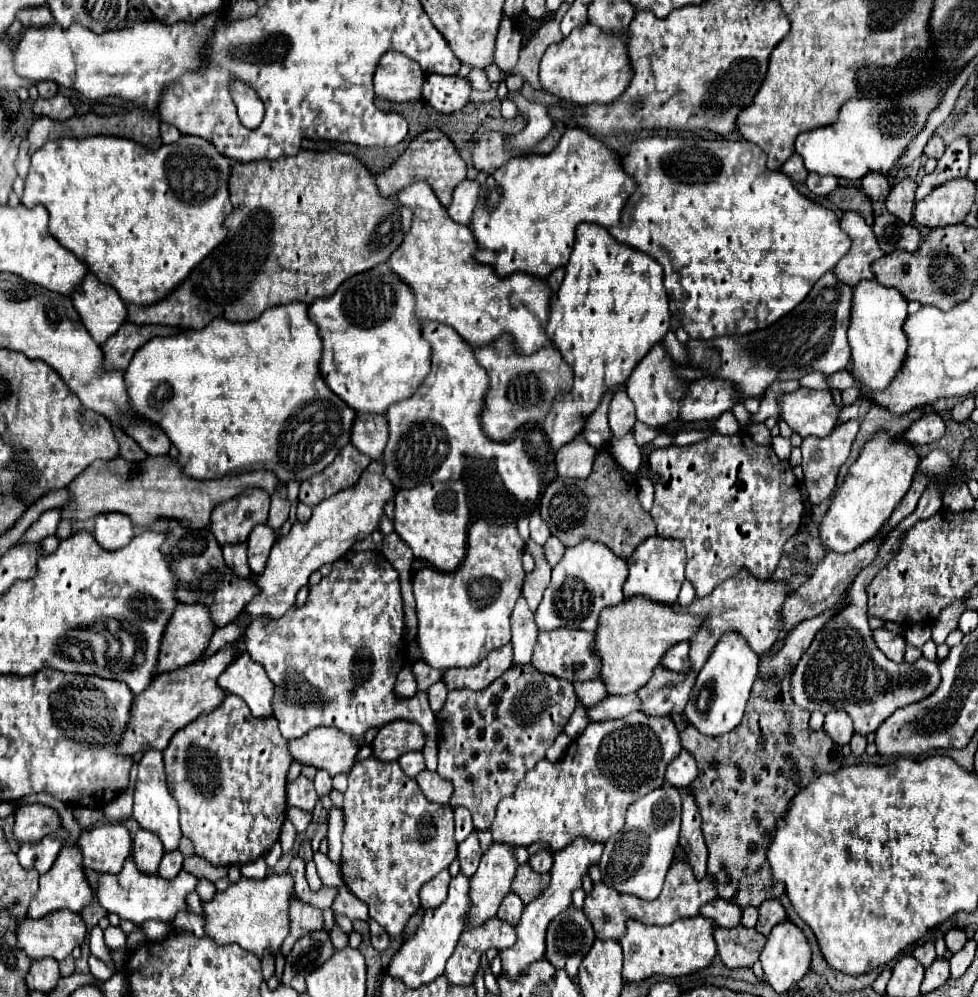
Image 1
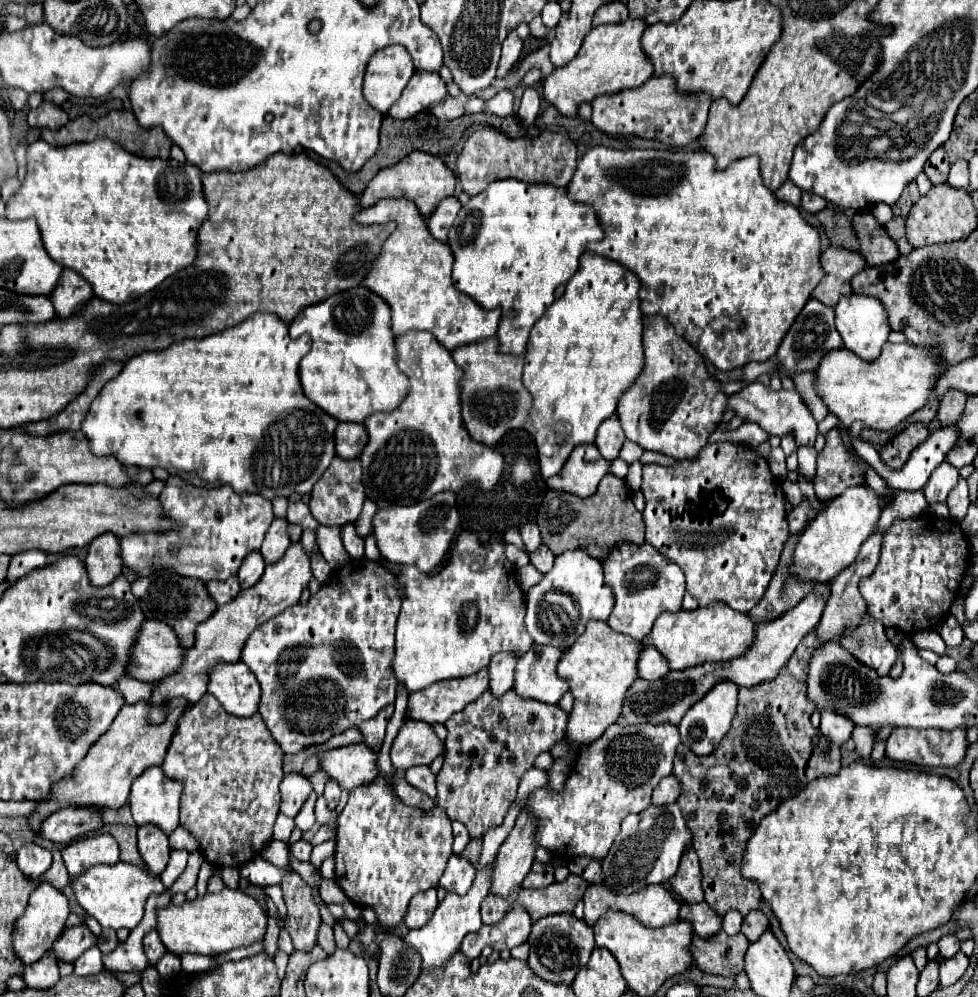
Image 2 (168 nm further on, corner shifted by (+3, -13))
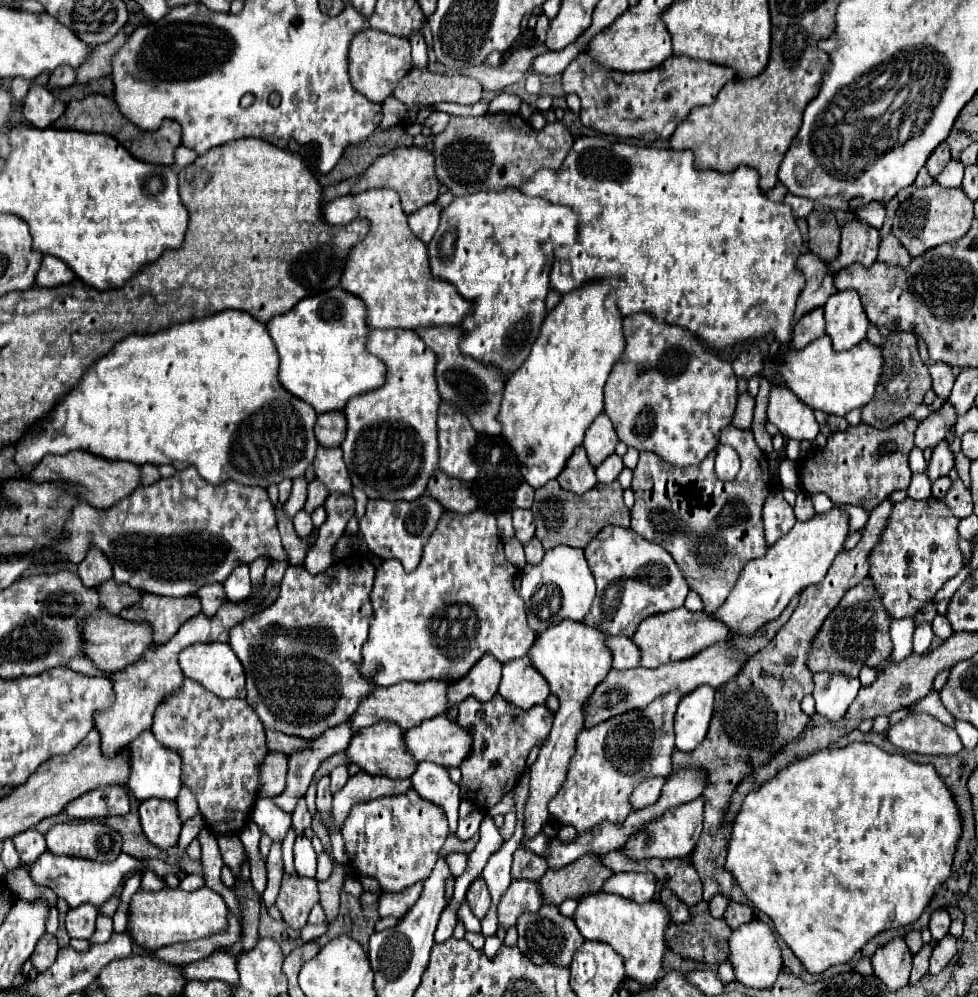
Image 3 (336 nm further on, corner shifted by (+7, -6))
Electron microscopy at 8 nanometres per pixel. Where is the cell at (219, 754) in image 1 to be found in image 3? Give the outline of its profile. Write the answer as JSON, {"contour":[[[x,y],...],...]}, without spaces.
{"contour":[[[184,679],[180,689],[164,697],[164,701],[154,711],[154,723],[152,733],[156,739],[178,751],[182,757],[182,783],[196,795],[200,813],[206,819],[206,825],[212,833],[234,833],[240,835],[240,829],[244,829],[246,821],[252,815],[252,807],[256,801],[256,789],[258,789],[258,763],[268,753],[266,737],[264,737],[264,725],[252,713],[252,707],[246,703],[246,699],[220,699],[200,685],[196,681]]]}

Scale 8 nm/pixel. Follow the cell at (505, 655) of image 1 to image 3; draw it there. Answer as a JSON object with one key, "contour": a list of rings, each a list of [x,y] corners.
{"contour":[[[426,681],[420,685],[400,683],[400,685],[392,685],[388,689],[376,687],[372,693],[368,693],[360,701],[358,709],[352,713],[352,717],[350,717],[352,733],[356,735],[364,727],[380,723],[380,721],[392,721],[392,723],[398,723],[402,729],[412,729],[412,727],[420,725],[422,721],[444,713],[444,693],[446,691],[448,691],[448,683],[444,683],[444,681]]]}

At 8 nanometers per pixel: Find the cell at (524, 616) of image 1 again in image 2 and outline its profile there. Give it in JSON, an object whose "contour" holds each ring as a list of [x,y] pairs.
{"contour":[[[504,652],[492,658],[488,668],[490,668],[490,692],[494,696],[502,696],[514,686],[516,664],[518,664],[518,656],[512,652]]]}

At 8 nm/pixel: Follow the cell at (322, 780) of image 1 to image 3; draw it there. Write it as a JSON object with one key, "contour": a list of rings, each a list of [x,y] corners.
{"contour":[[[340,765],[340,767],[332,769],[332,773],[330,773],[330,779],[332,779],[332,785],[330,785],[330,791],[332,791],[332,793],[340,791],[340,789],[342,789],[344,785],[346,785],[348,777],[350,777],[350,773],[348,773],[348,765]]]}

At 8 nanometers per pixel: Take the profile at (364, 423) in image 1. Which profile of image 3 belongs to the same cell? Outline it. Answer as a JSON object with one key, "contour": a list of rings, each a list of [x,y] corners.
{"contour":[[[330,411],[330,413],[318,415],[314,435],[316,435],[316,441],[324,447],[338,447],[340,441],[344,439],[344,429],[346,429],[344,413]]]}

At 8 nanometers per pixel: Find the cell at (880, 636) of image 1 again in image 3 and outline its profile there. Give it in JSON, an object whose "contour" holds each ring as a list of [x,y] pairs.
{"contour":[[[864,579],[860,585],[846,591],[840,605],[826,617],[824,625],[812,639],[812,651],[808,655],[808,669],[828,669],[830,673],[842,671],[850,677],[858,677],[864,665],[878,667],[882,661],[890,659],[892,639],[890,639],[892,617],[886,613],[880,595],[876,595],[874,583]]]}

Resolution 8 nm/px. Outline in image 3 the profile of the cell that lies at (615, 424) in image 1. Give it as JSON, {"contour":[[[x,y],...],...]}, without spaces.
{"contour":[[[600,413],[592,421],[592,425],[588,427],[586,437],[584,437],[584,449],[588,453],[588,461],[594,467],[600,465],[608,455],[614,453],[616,443],[618,443],[618,437],[616,437],[612,423],[608,421],[608,415]]]}

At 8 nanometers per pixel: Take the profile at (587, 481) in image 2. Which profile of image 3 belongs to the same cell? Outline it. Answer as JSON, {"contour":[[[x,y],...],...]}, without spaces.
{"contour":[[[578,447],[576,453],[572,453],[564,473],[558,477],[558,483],[562,489],[582,495],[586,491],[590,491],[598,481],[594,475],[594,467],[590,465],[584,447]]]}

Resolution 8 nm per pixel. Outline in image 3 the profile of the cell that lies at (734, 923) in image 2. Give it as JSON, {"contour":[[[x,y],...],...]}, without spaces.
{"contour":[[[714,895],[714,897],[712,897],[712,901],[708,903],[708,911],[710,911],[710,915],[712,915],[712,917],[722,919],[726,905],[728,905],[728,897],[724,897],[724,895]]]}

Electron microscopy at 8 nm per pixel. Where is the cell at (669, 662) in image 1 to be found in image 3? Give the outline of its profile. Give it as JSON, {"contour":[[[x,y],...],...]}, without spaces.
{"contour":[[[606,637],[606,647],[612,651],[612,669],[632,669],[640,663],[640,651],[624,637]]]}

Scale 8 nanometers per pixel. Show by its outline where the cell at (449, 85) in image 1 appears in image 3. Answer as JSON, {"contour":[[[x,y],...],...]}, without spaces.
{"contour":[[[412,33],[410,45],[412,45],[414,67],[426,67],[428,65],[428,57],[426,57],[426,41],[424,41],[424,37],[420,33]]]}

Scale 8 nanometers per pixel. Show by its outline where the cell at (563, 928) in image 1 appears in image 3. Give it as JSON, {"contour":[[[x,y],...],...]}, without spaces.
{"contour":[[[544,905],[536,913],[522,913],[516,923],[518,929],[518,949],[536,965],[560,965],[570,967],[574,951],[584,943],[584,937],[580,937],[580,931],[576,929],[574,921],[570,917],[560,915],[560,911],[554,905]]]}

